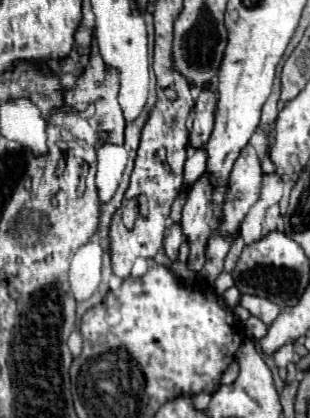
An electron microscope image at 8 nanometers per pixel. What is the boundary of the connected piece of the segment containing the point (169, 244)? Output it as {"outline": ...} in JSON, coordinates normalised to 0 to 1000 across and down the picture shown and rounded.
{"outline":[[[555,533],[542,562],[529,567],[529,600],[535,600],[535,615],[568,624],[574,620],[581,586],[594,577],[594,562],[587,562],[587,548],[574,533]]]}

